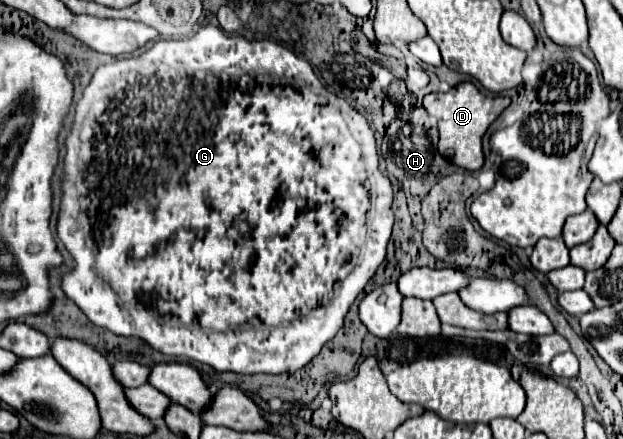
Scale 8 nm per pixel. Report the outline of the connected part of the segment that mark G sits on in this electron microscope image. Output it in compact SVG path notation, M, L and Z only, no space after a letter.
M202 26L194 36L184 40L160 38L138 58L122 58L94 72L90 84L82 92L72 131L66 139L62 192L58 238L76 262L76 266L60 278L64 294L92 324L118 336L136 336L160 354L186 356L208 364L216 372L294 374L304 368L322 346L338 334L344 326L348 308L386 260L386 246L394 226L392 184L380 172L380 154L366 116L344 98L328 92L310 62L296 56L294 50L274 40L226 36L226 32L216 26Z

